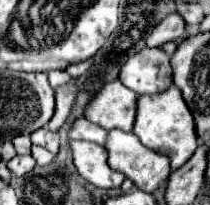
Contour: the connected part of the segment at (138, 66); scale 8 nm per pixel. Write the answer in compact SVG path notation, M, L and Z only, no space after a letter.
M145 47L121 67L119 77L137 95L161 93L173 85L169 55L159 47Z

